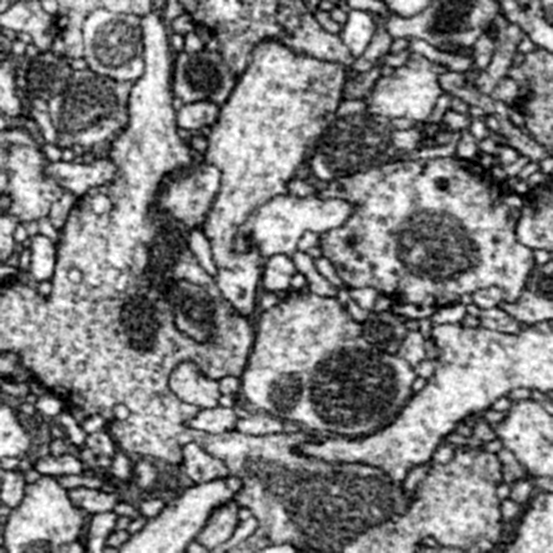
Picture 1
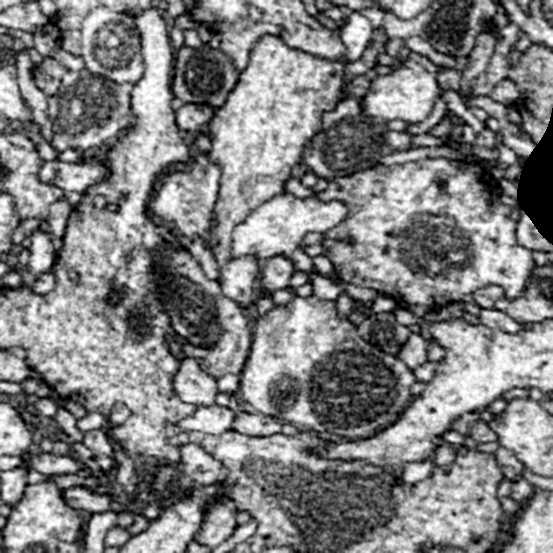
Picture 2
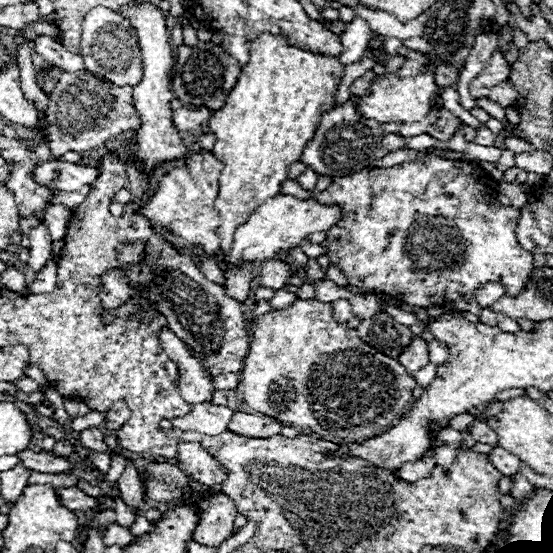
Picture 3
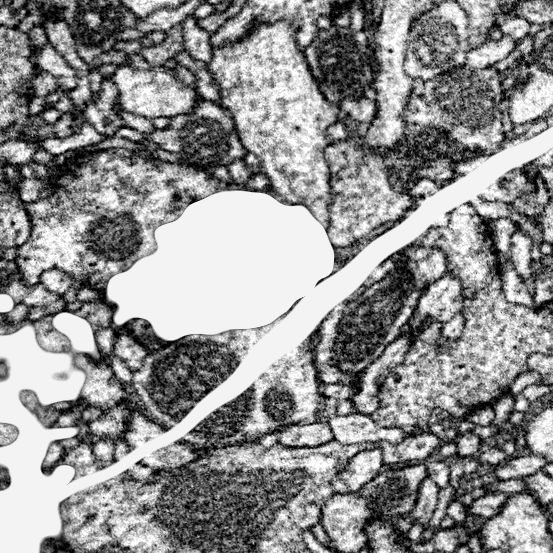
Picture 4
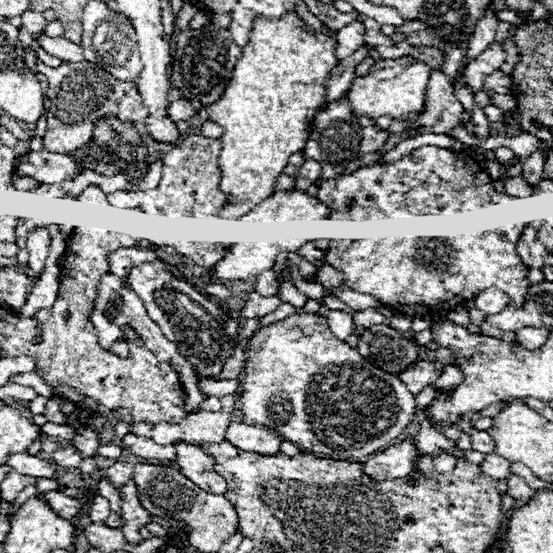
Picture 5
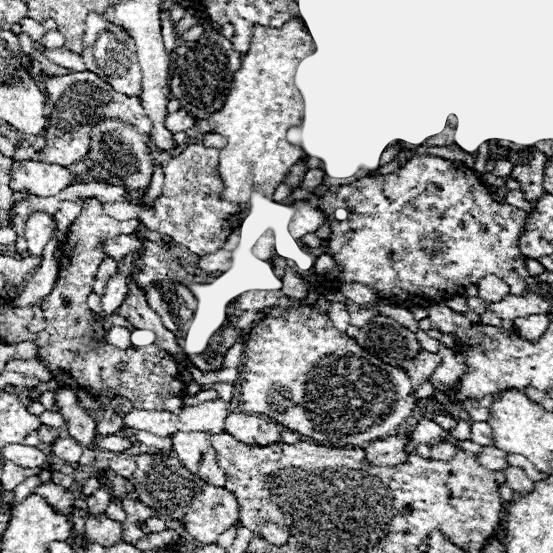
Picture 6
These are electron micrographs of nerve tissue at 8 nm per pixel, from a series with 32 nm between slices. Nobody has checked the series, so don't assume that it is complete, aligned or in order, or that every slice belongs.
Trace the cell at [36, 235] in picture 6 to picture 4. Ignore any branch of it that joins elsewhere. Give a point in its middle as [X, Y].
[520, 244]

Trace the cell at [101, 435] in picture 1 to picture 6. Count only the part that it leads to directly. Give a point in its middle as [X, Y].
[83, 427]

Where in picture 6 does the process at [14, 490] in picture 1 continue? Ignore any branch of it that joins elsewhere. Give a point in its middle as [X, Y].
[13, 475]

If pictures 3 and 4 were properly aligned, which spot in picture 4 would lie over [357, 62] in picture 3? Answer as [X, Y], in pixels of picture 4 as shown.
[191, 56]

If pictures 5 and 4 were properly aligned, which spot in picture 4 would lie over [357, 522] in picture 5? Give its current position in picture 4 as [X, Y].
[196, 508]

